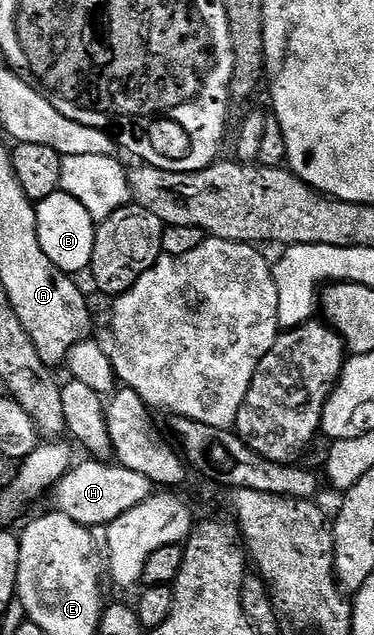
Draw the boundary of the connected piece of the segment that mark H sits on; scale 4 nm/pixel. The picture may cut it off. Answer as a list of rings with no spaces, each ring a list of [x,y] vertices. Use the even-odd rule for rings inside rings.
[[[107,460],[86,461],[80,466],[79,463],[72,465],[67,475],[59,479],[59,483],[53,487],[54,509],[58,513],[69,516],[88,528],[106,528],[113,520],[117,520],[117,516],[129,512],[129,508],[137,508],[137,504],[151,497],[153,483],[141,476],[141,472],[133,472]]]

